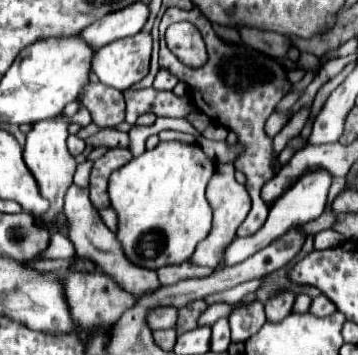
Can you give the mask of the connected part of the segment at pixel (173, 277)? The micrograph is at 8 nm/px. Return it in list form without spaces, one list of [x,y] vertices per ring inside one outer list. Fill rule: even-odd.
[[[186,261],[182,265],[162,267],[156,273],[158,273],[158,279],[160,279],[162,285],[174,285],[174,283],[178,283],[182,279],[188,279],[188,277],[206,277],[206,275],[212,273],[212,269],[208,269],[208,267],[196,267],[190,261]]]

